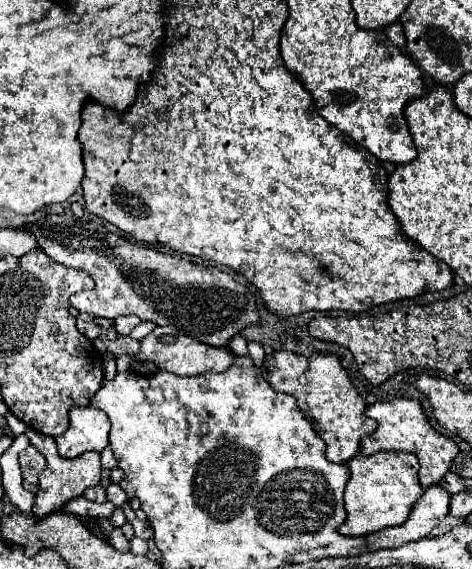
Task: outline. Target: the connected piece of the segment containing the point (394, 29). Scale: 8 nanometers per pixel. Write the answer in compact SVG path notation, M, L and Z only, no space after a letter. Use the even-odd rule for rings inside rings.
M392 23L392 25L388 25L386 29L384 29L384 33L388 33L388 39L396 45L396 47L404 47L404 43L406 43L406 37L404 37L404 31L402 31L402 25L400 23Z

